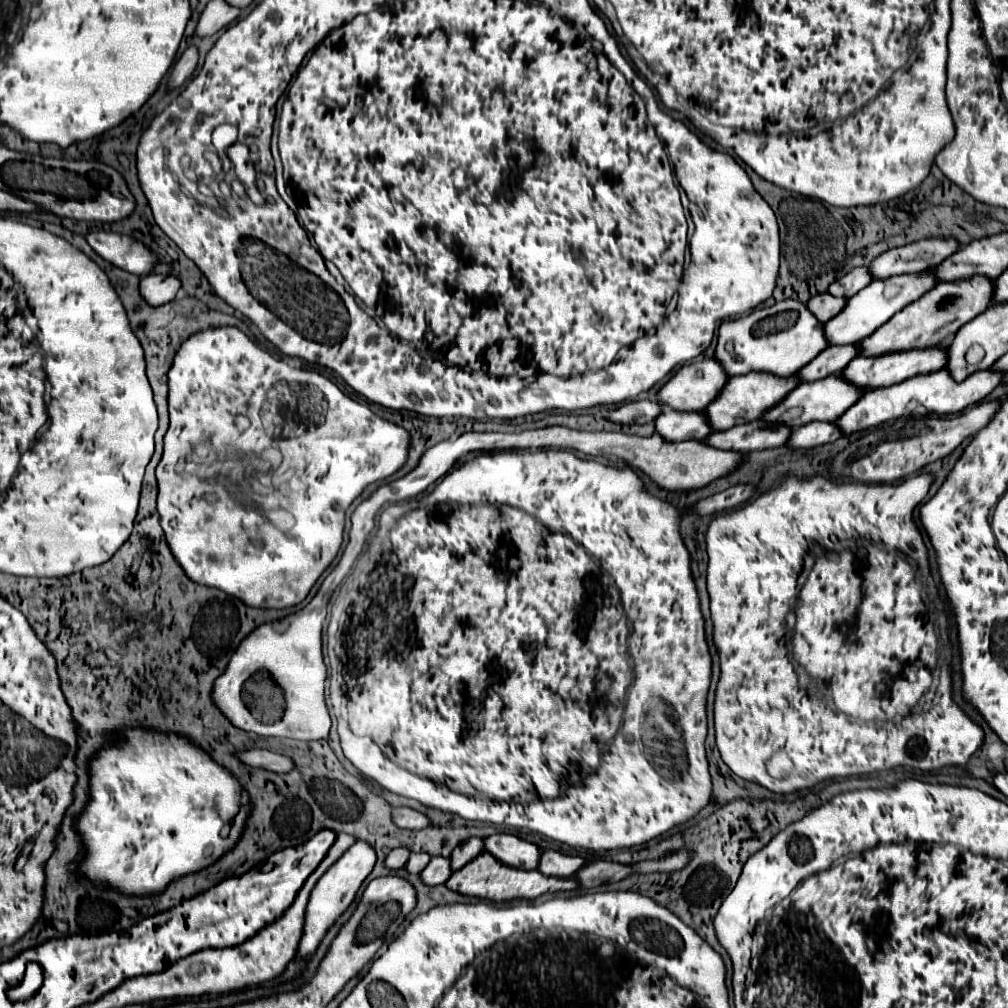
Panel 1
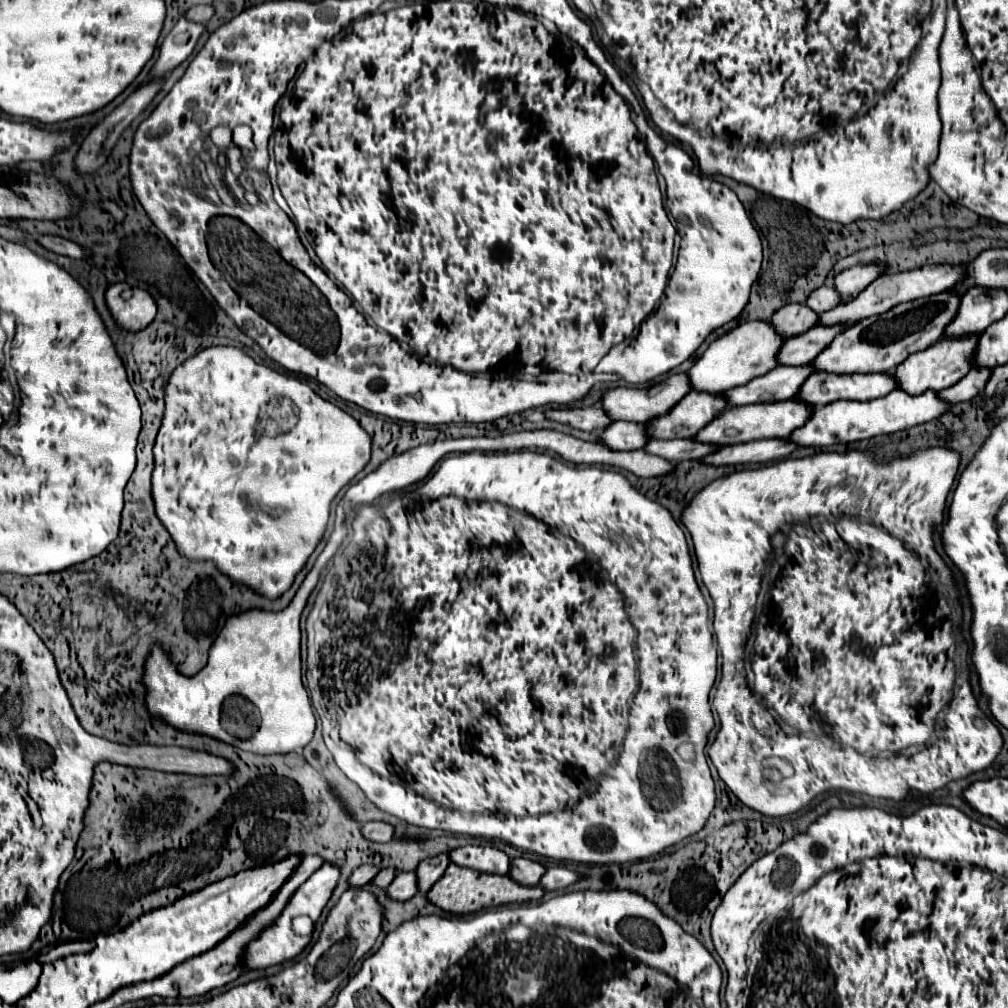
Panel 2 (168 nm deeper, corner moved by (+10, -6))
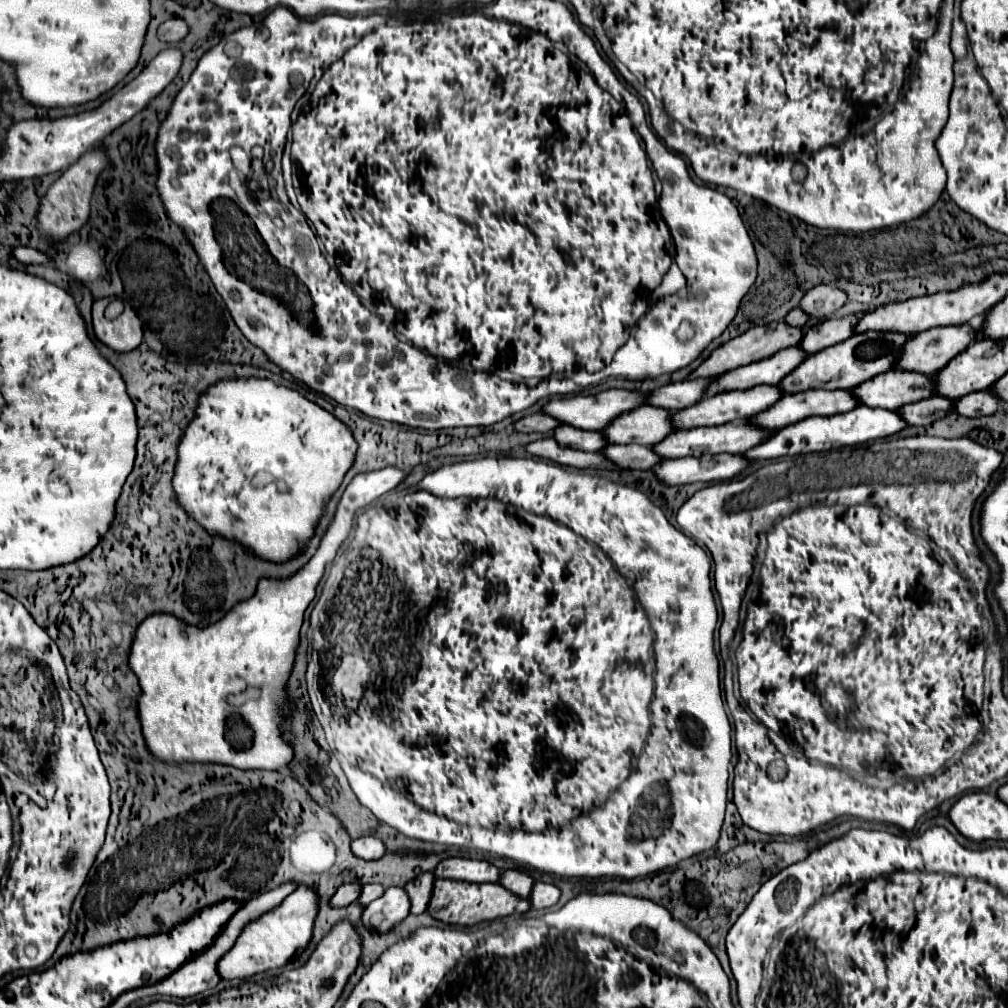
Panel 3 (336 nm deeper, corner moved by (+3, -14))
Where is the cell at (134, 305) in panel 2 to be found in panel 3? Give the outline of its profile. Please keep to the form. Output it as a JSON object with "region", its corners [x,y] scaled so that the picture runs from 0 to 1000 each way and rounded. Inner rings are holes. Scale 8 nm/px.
{"region":[[[111,295],[97,297],[91,305],[91,320],[95,334],[113,348],[131,348],[143,336],[143,318],[131,303],[125,303],[123,311],[115,316],[105,316],[103,307]]]}

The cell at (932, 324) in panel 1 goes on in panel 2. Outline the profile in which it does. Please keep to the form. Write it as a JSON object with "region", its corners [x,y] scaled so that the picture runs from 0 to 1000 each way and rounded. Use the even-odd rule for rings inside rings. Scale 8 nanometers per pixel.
{"region":[[[939,289],[908,297],[902,301],[894,301],[892,305],[886,305],[874,313],[866,313],[862,316],[856,316],[854,320],[848,320],[830,332],[818,348],[807,356],[807,368],[818,368],[818,370],[830,370],[830,372],[844,372],[844,370],[886,370],[886,366],[896,360],[902,352],[916,348],[918,344],[930,340],[936,332],[936,326],[943,316],[949,313],[953,295],[941,293]]]}

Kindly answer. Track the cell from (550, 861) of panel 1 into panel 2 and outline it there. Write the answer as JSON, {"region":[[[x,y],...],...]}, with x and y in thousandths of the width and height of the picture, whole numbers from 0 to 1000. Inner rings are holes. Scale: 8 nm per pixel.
{"region":[[[519,850],[507,852],[505,870],[517,878],[533,878],[539,866],[541,866],[541,860],[535,858],[533,854],[525,854]]]}

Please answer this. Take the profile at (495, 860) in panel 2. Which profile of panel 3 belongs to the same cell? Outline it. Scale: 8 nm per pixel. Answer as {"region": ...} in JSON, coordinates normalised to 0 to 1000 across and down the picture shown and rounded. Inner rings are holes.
{"region":[[[446,850],[435,856],[431,868],[435,872],[452,872],[464,876],[492,876],[496,872],[496,862],[484,854]]]}

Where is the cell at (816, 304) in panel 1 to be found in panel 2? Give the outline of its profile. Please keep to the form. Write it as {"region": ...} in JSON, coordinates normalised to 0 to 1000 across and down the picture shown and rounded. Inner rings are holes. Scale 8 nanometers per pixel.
{"region":[[[797,301],[793,303],[779,303],[773,309],[767,311],[767,314],[763,316],[769,324],[769,328],[773,332],[779,332],[779,336],[795,332],[799,328],[803,328],[805,324],[811,322],[813,313],[809,309],[805,309],[803,305],[799,305]]]}

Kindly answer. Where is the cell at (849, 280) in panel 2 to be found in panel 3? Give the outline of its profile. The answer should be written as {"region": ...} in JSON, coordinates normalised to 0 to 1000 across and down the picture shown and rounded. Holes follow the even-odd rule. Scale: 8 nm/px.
{"region":[[[812,283],[804,287],[798,297],[794,299],[794,305],[804,313],[804,316],[819,316],[827,313],[833,305],[837,305],[841,293],[835,287],[827,287],[823,283]]]}

